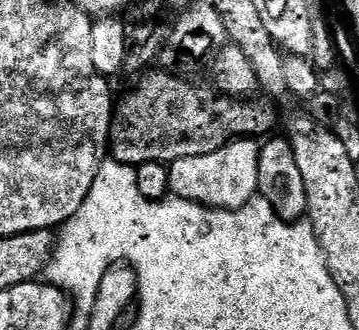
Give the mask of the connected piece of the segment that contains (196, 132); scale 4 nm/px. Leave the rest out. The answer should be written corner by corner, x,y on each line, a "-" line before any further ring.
148,72
140,79
141,82
137,84
136,90
132,90
124,99
119,99
118,105
114,110
114,117
112,119
112,136
110,139
110,154
115,161
126,164
127,166
141,166
142,164
150,164
151,162
163,162
165,164
171,164
182,160
183,158
189,158
190,156
206,156
210,152
218,152
218,148
222,148
228,142
235,142
241,138
251,138
253,140
259,139
259,134
271,135
272,129
276,126
276,114
268,106
263,106
260,102
252,102
256,100
225,100
223,97
215,96
216,98
204,99
194,87
191,86
191,81
185,80
183,77
177,76
172,72
159,72
160,74
152,74

